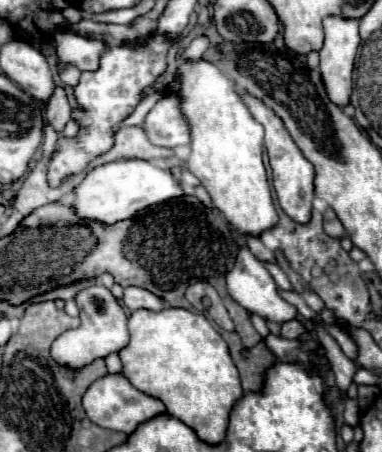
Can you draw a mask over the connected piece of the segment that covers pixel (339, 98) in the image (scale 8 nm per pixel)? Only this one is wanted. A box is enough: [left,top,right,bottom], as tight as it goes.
[321,16,361,106]

